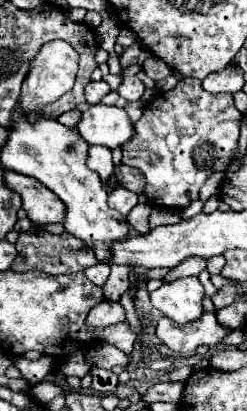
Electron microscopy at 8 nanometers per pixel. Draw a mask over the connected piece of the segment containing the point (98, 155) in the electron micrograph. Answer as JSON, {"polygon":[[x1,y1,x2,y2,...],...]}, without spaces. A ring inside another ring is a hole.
{"polygon":[[89,147,89,169,97,171,101,179,107,179,113,169,111,161,111,151,107,147]]}

